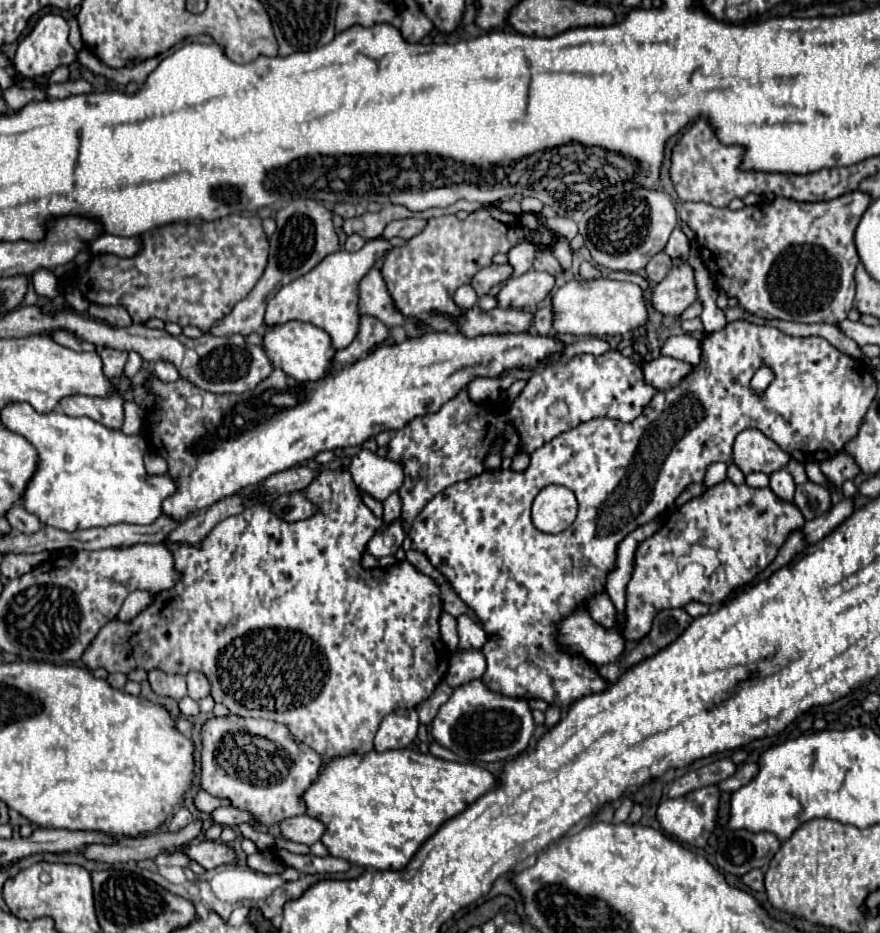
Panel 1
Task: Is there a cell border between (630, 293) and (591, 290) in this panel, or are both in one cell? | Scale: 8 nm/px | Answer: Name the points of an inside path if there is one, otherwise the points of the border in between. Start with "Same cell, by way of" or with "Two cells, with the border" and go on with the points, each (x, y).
Same cell, by way of (611, 286)

